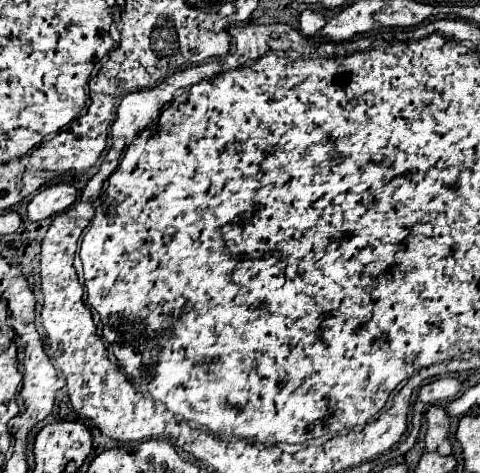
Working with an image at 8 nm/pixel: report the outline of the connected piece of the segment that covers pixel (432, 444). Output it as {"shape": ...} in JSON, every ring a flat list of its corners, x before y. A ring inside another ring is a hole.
{"shape":[[434,404,426,412,428,420,428,432,426,432,426,450,438,452,442,456,448,456,452,452,452,442,448,438,452,418,446,414,444,406]]}

